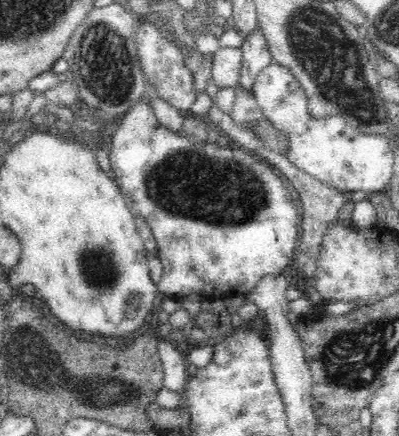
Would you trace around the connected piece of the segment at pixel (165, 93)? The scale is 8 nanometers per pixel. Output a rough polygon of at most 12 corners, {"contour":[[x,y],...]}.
{"contour":[[155,24],[135,26],[144,82],[176,110],[195,102],[193,71]]}

